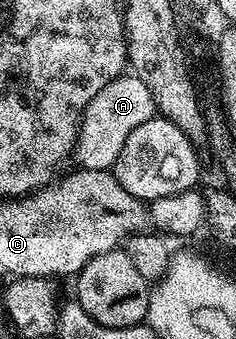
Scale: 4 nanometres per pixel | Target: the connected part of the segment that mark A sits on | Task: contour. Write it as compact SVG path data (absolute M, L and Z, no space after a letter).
M123 73L115 81L103 88L87 105L81 117L81 127L77 130L77 145L73 148L72 158L77 159L76 166L81 169L99 169L108 171L115 165L119 157L119 149L123 149L123 141L143 121L154 118L158 114L155 101L151 97L151 89L132 73Z

